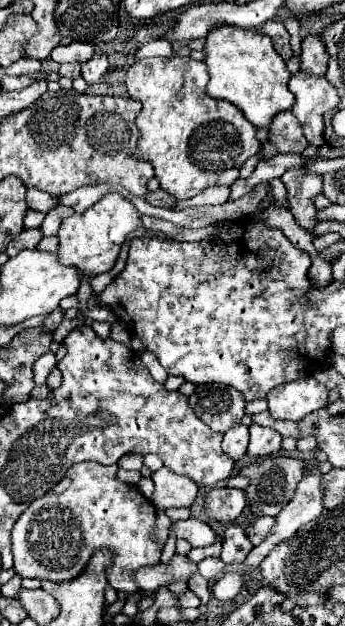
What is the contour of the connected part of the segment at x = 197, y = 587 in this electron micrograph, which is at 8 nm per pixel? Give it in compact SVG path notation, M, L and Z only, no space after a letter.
M199 573L194 574L188 581L189 589L192 590L201 600L202 604L207 604L211 594L208 581Z

